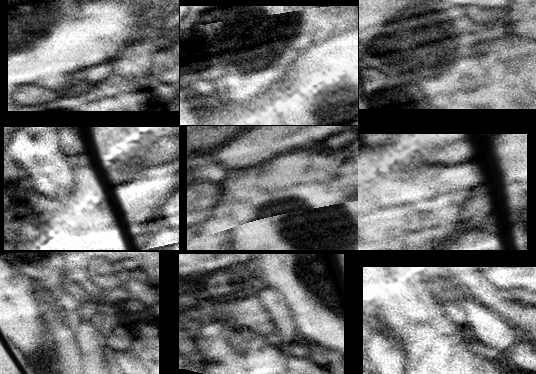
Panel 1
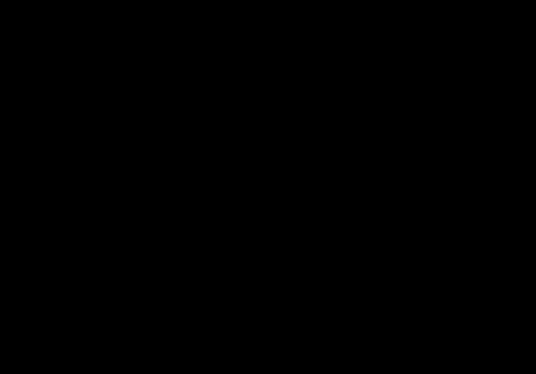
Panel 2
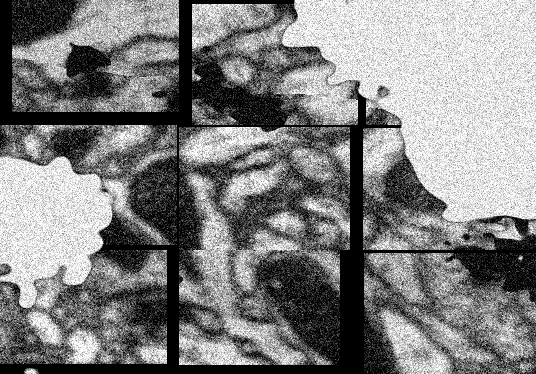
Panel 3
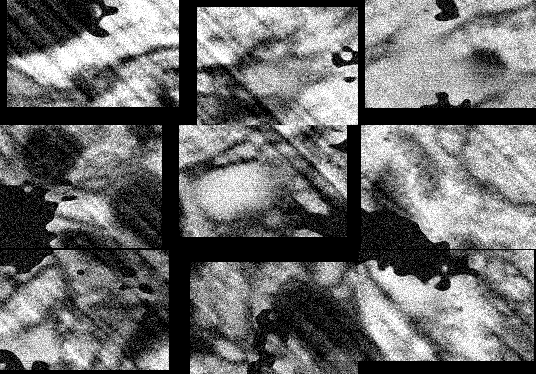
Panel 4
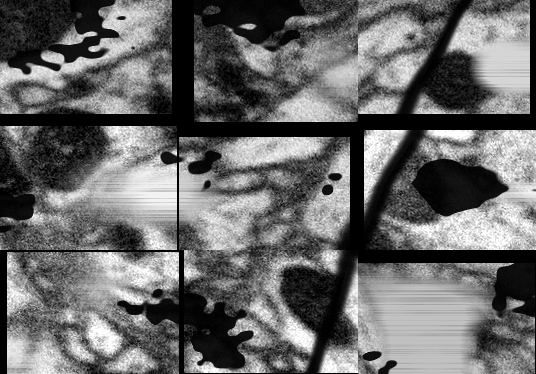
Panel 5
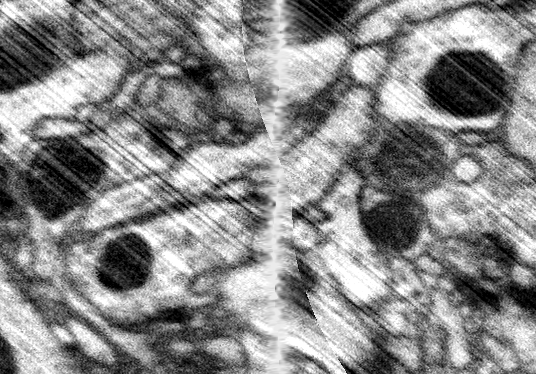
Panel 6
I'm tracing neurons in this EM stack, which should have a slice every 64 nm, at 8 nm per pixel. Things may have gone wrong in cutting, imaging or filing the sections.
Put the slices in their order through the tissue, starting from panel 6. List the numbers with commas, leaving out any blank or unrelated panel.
6, 1, 5, 4, 3

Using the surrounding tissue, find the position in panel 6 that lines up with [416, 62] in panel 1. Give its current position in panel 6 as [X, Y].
[406, 181]

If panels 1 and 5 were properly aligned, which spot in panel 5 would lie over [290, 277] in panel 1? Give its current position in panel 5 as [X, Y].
[281, 296]

